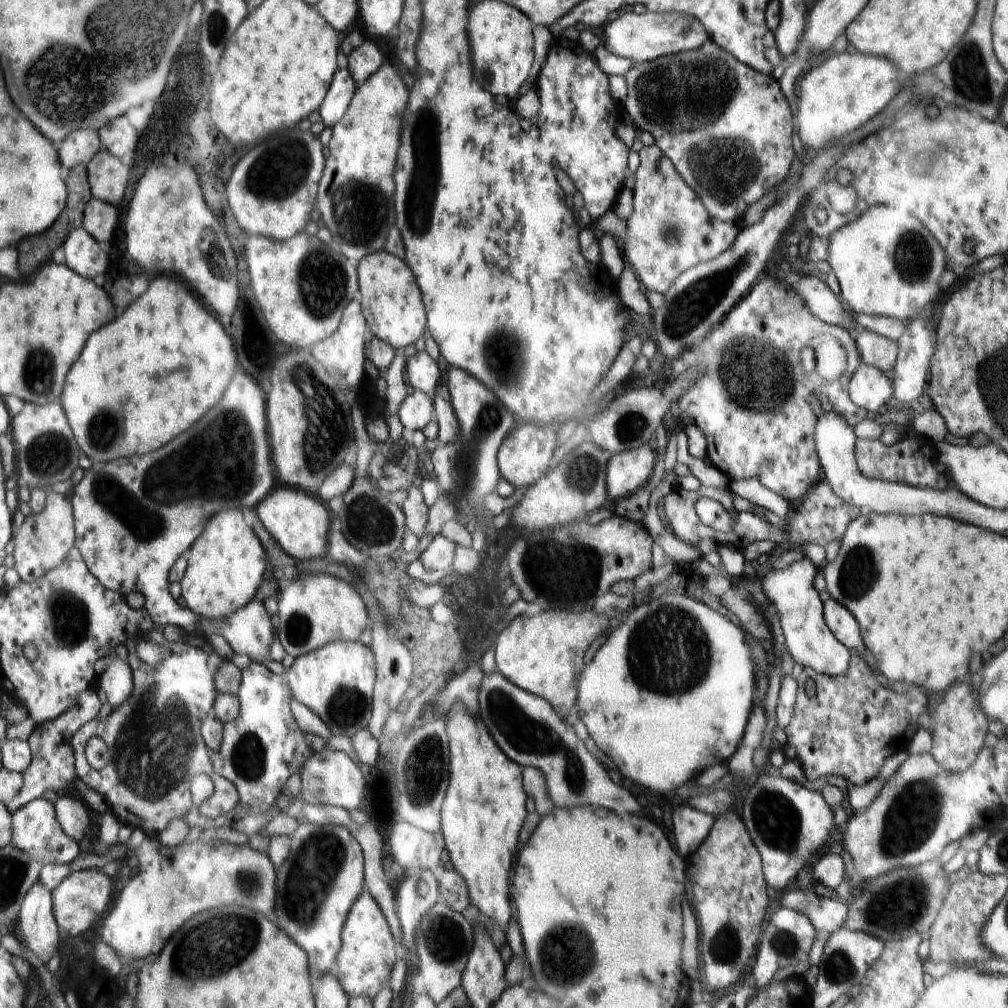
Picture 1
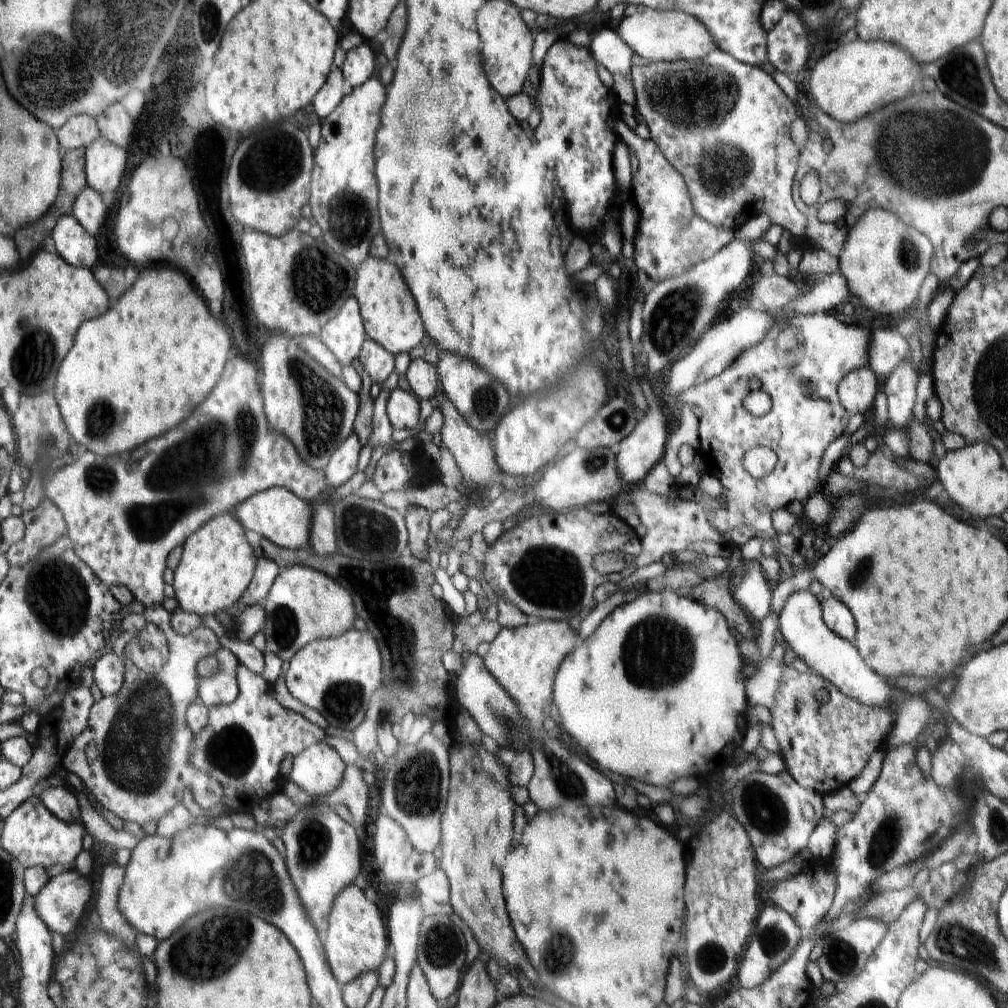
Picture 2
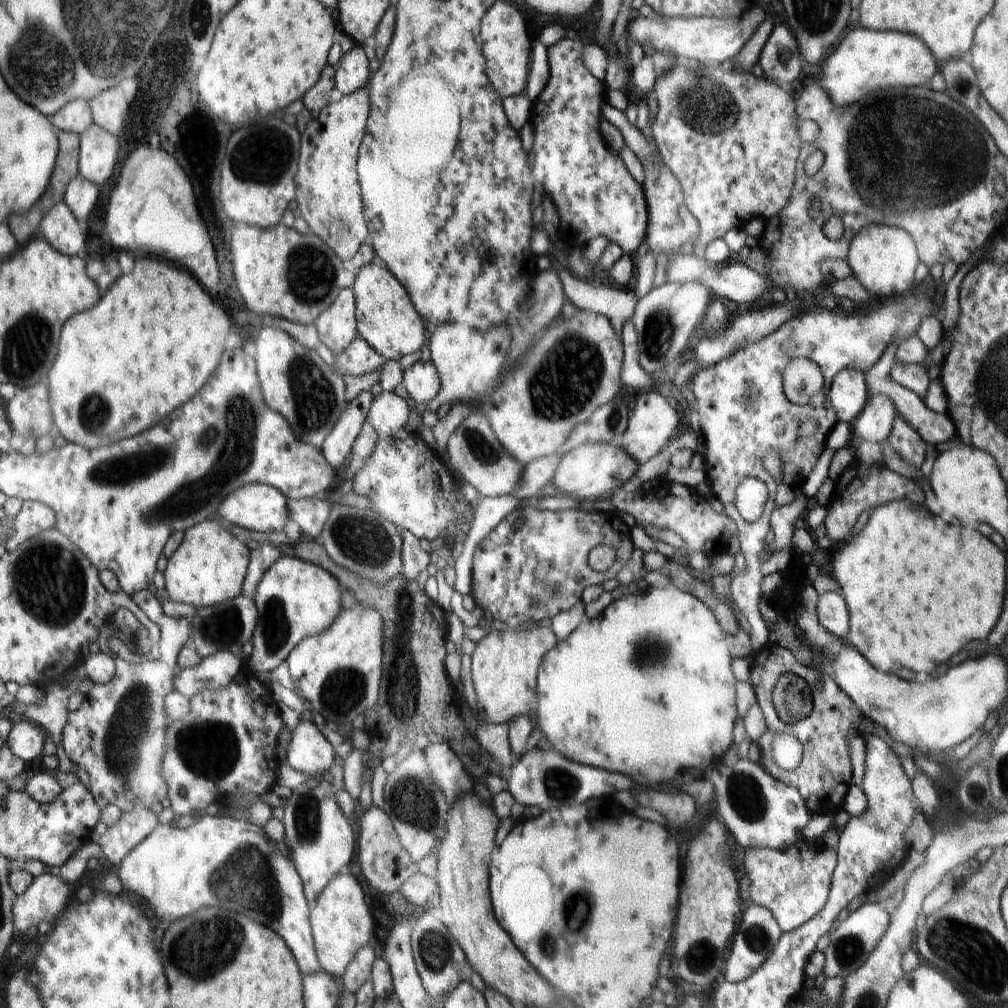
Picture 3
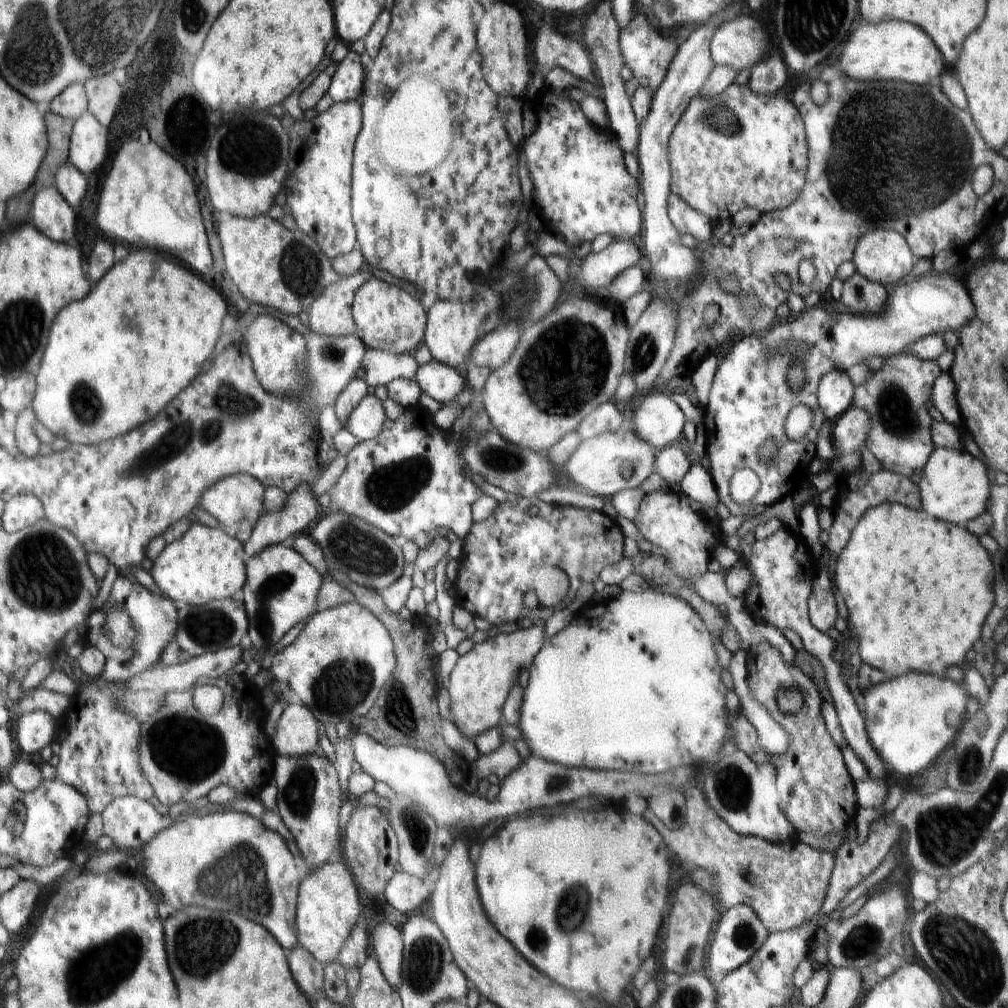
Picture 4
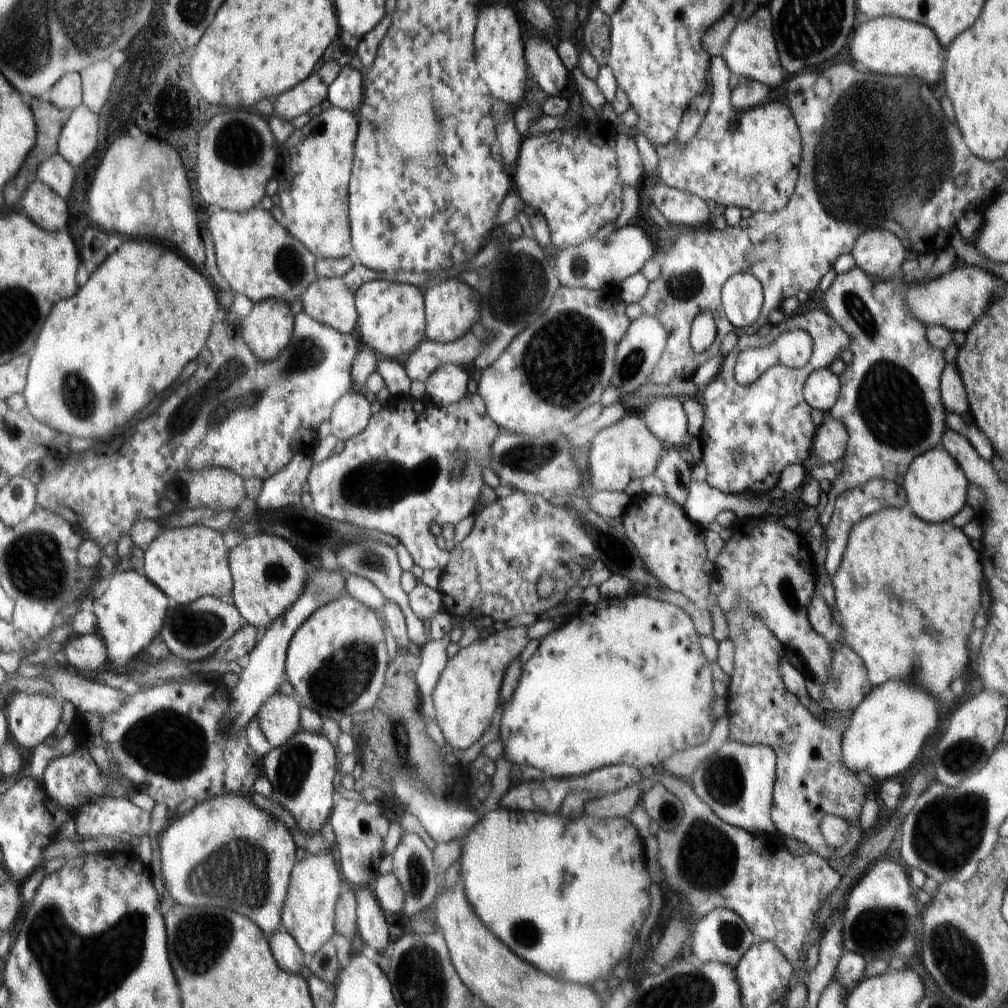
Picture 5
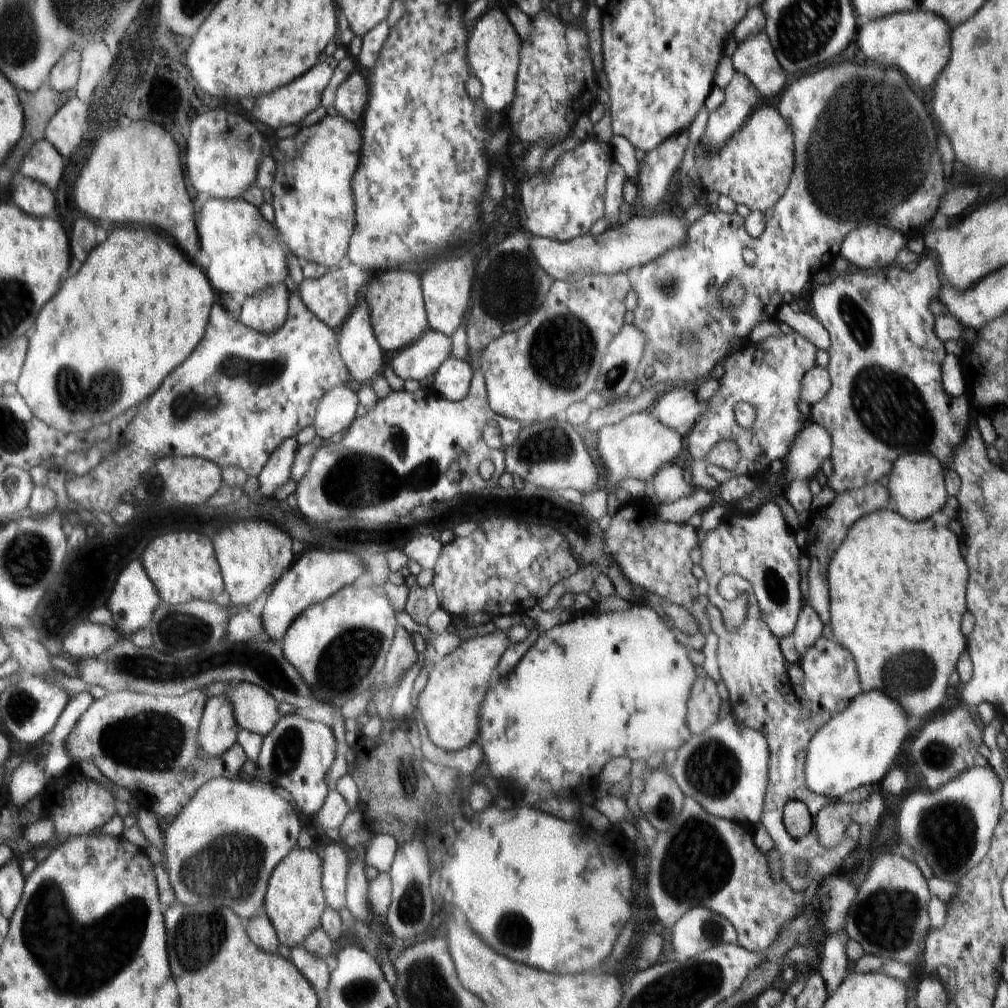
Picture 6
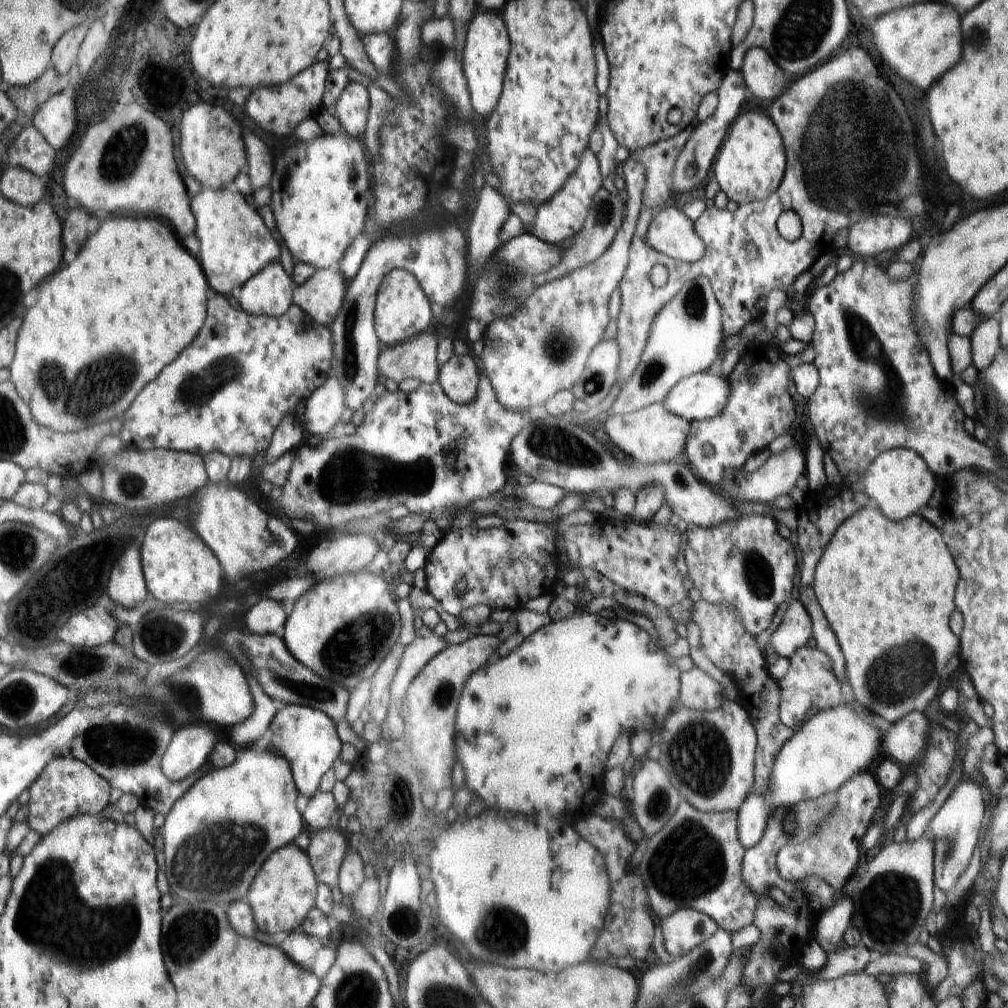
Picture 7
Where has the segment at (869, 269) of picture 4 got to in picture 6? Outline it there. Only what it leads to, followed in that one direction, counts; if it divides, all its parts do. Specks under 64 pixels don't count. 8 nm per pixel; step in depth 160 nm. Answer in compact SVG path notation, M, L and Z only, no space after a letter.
M878 223L851 230L841 244L841 256L855 269L876 270L894 265L894 258L907 245L908 240L901 232Z

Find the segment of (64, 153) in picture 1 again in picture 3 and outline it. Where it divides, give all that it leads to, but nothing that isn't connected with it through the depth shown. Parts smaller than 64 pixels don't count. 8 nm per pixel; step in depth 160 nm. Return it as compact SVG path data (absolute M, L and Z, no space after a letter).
M71 100L65 104L55 115L50 117L56 132L66 131L81 135L94 123L94 117L91 113L91 105L88 101Z

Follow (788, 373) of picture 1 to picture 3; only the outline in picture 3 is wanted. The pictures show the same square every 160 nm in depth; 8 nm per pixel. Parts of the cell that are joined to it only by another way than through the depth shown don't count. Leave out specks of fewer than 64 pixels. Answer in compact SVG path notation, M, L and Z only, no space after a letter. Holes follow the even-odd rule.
M905 295L884 302L886 304L882 304L882 308L878 310L871 309L866 314L854 316L839 316L828 310L821 310L820 313L800 311L800 315L796 314L766 338L738 349L731 357L714 366L698 368L687 385L693 390L697 400L696 408L705 446L701 461L706 480L715 498L724 506L725 514L736 523L737 537L744 555L744 570L731 582L730 601L738 614L746 616L745 619L750 624L751 654L767 645L770 631L761 615L759 604L765 596L760 589L760 581L764 577L760 564L773 553L765 539L771 528L768 516L772 508L766 508L764 516L756 522L746 522L735 505L737 486L746 477L761 480L768 487L768 506L775 499L778 484L802 488L824 452L830 430L839 422L836 411L829 406L826 399L826 391L832 384L833 376L846 368L868 372L881 359L884 349L892 340L902 340L914 334L922 320L934 314L932 310L936 310L934 302L925 297ZM794 357L815 362L823 374L824 392L812 404L794 404L784 394L783 370ZM748 401L753 403L749 405ZM808 418L814 418L818 427L813 435L802 437L798 433L798 427ZM769 453L776 453L781 460L779 482L763 465L763 459Z

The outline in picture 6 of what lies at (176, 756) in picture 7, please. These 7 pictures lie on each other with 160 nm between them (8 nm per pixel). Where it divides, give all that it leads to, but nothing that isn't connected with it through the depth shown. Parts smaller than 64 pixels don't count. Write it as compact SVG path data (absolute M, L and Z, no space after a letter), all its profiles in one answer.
M224 694L207 700L199 728L199 743L209 757L222 756L237 742L239 730L229 696L226 702Z

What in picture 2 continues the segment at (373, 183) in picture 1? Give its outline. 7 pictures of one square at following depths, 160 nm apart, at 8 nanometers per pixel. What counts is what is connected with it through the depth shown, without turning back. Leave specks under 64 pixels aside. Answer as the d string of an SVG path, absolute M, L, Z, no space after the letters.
M377 75L347 90L337 107L322 120L318 150L313 152L309 204L322 229L321 239L336 254L358 266L368 255L373 238L381 230L379 192L375 175L375 136L387 93Z

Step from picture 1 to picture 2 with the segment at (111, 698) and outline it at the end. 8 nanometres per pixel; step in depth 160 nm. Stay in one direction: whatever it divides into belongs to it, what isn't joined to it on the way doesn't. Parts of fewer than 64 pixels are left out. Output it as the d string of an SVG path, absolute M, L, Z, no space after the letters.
M116 651L104 653L92 665L92 674L103 696L117 695L124 682L124 663Z

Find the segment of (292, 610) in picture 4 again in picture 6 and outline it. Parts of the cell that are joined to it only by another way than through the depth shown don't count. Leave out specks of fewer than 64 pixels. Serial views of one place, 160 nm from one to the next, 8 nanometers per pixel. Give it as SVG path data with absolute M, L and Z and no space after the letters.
M264 521L240 522L230 529L221 530L215 545L219 567L223 569L224 584L227 584L226 595L230 596L238 610L258 600L268 586L282 578L296 558L290 536Z

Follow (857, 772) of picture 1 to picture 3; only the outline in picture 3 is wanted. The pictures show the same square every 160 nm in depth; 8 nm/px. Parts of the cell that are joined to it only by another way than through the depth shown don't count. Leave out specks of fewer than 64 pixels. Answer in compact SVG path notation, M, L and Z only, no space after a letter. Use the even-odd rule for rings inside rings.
M769 644L762 647L755 653L752 668L754 674L751 676L751 684L755 690L757 704L764 714L767 724L767 731L761 736L758 745L762 751L762 768L770 774L776 774L776 778L794 787L805 800L807 809L811 816L821 815L843 810L844 797L852 783L852 767L850 765L850 755L846 737L849 734L860 734L857 728L861 717L866 717L861 710L846 696L846 693L836 684L834 676L827 669L822 672L805 667L796 661L796 658L789 649L778 644ZM777 735L792 735L799 740L802 747L800 764L793 770L780 770L775 760L772 760L773 739Z

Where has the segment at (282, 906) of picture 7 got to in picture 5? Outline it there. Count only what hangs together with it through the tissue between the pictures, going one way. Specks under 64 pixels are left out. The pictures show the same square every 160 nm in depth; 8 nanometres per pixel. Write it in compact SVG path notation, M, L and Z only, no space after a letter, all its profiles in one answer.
M334 852L309 854L292 868L281 928L292 936L308 959L335 934L335 908L341 895L342 879Z

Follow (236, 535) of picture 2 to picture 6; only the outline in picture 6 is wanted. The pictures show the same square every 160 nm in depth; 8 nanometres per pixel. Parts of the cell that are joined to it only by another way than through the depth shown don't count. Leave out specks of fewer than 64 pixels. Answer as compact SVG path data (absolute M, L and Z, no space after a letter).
M190 530L162 534L146 546L142 560L164 603L177 605L194 599L216 601L224 590L218 557L214 556L212 540L205 534Z

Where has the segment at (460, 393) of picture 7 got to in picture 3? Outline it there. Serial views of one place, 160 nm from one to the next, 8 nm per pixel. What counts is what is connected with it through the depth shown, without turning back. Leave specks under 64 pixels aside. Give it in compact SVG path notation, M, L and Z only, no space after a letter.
M418 361L409 366L403 372L402 383L416 406L424 406L441 391L440 375L432 361Z

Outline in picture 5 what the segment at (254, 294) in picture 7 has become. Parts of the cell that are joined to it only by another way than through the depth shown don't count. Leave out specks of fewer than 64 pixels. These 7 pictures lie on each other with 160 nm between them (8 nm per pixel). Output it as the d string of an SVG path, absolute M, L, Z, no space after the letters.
M266 299L254 303L254 308L243 320L240 328L243 339L252 352L264 363L273 361L287 346L294 328L294 317L290 305L276 299Z

